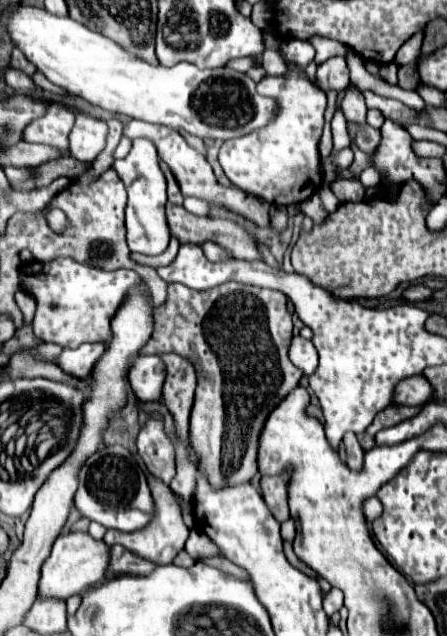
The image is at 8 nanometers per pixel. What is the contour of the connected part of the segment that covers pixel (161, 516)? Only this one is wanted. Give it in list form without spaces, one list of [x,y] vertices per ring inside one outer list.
[[[155,477],[149,479],[149,487],[151,487],[151,493],[153,493],[153,499],[155,499],[155,507],[157,507],[157,513],[155,513],[153,521],[145,529],[139,529],[139,531],[133,531],[133,533],[107,531],[103,541],[107,545],[123,545],[123,547],[127,547],[127,551],[133,551],[133,555],[139,555],[141,559],[153,561],[155,565],[169,565],[169,563],[173,563],[177,553],[183,551],[185,541],[189,537],[189,529],[185,527],[185,523],[181,519],[181,509],[177,505],[171,489],[163,481],[159,481]]]

